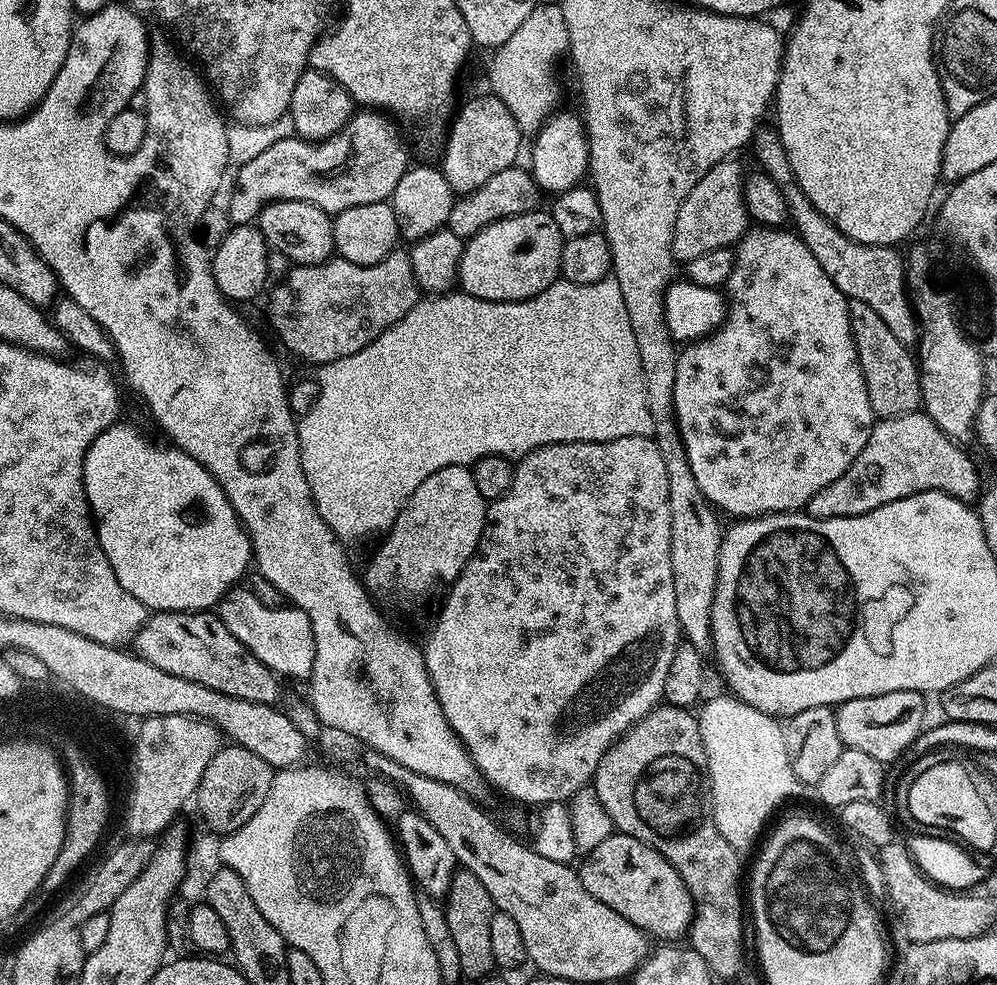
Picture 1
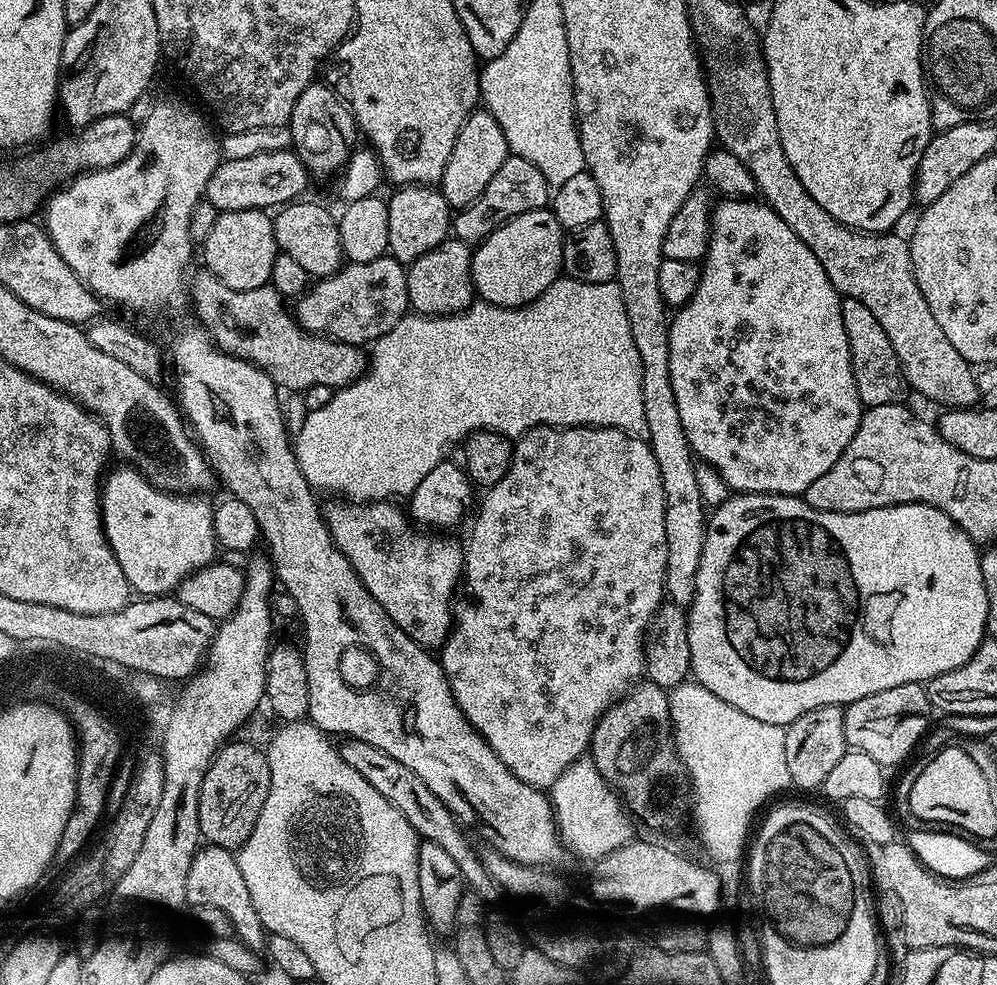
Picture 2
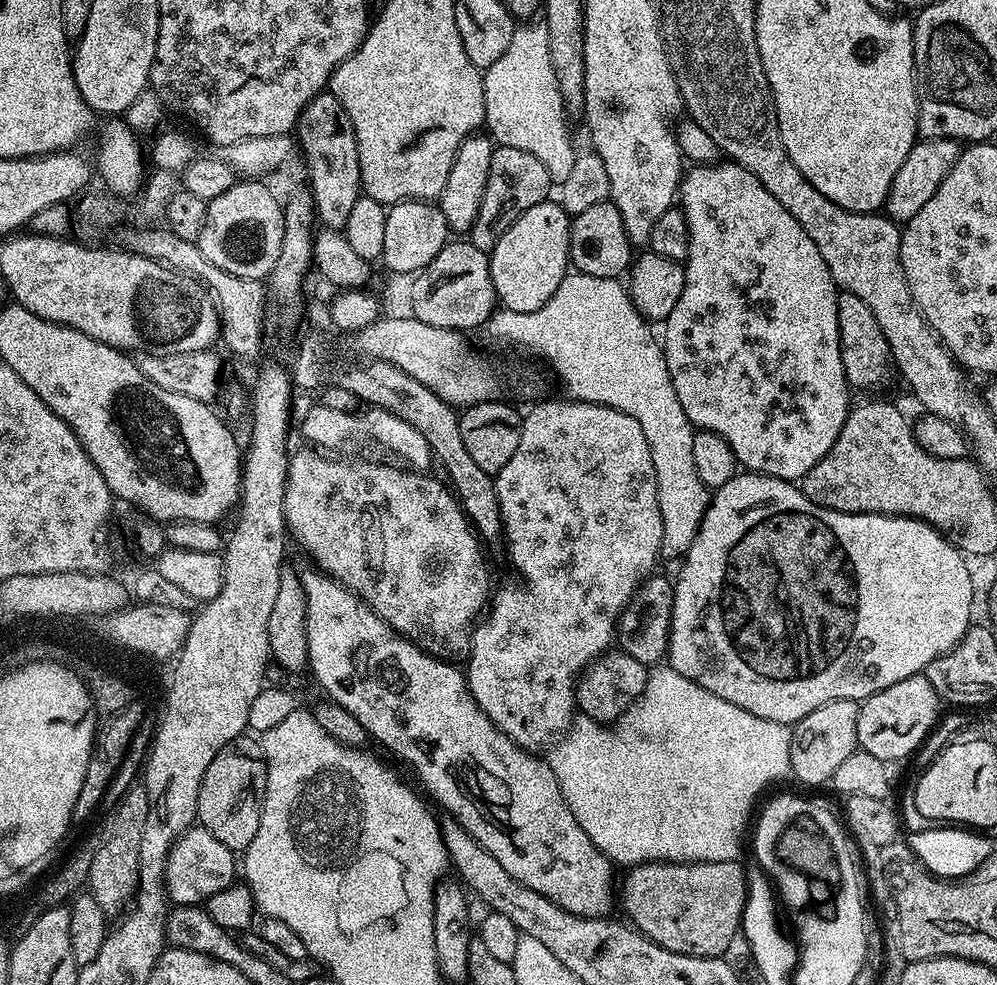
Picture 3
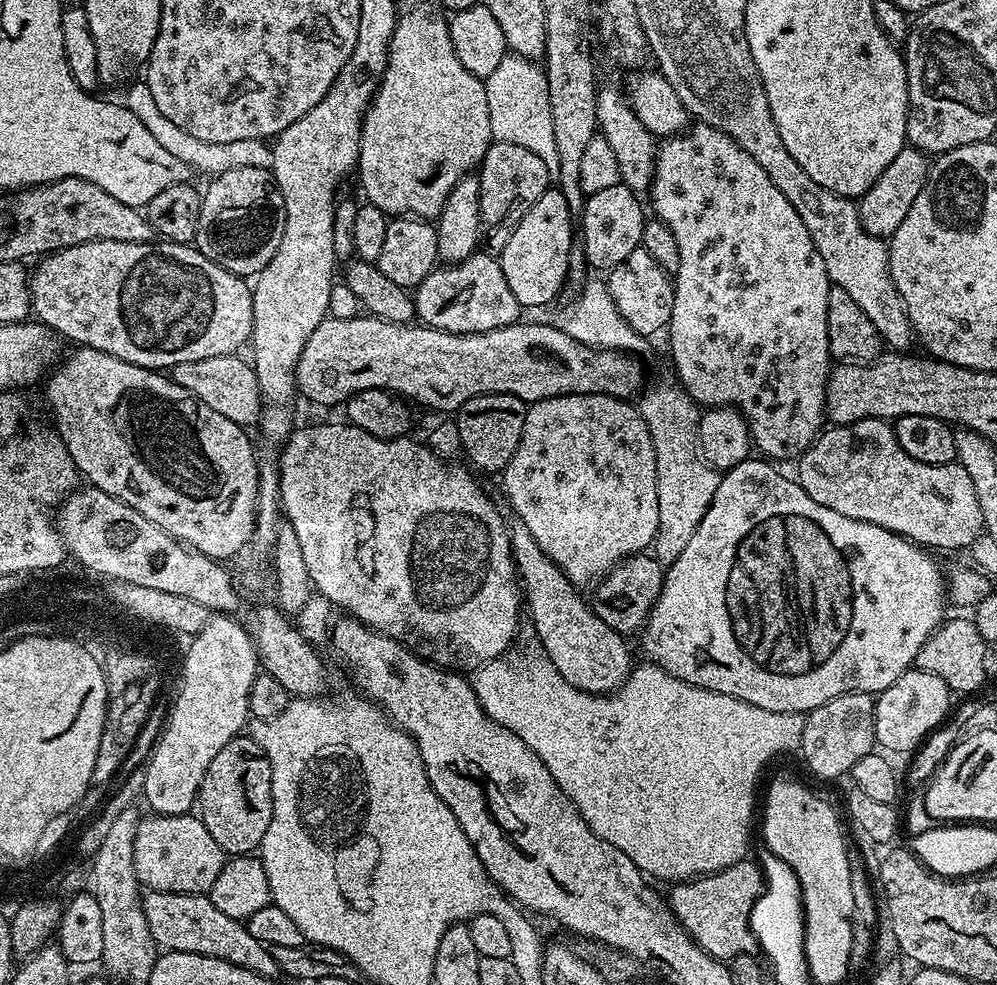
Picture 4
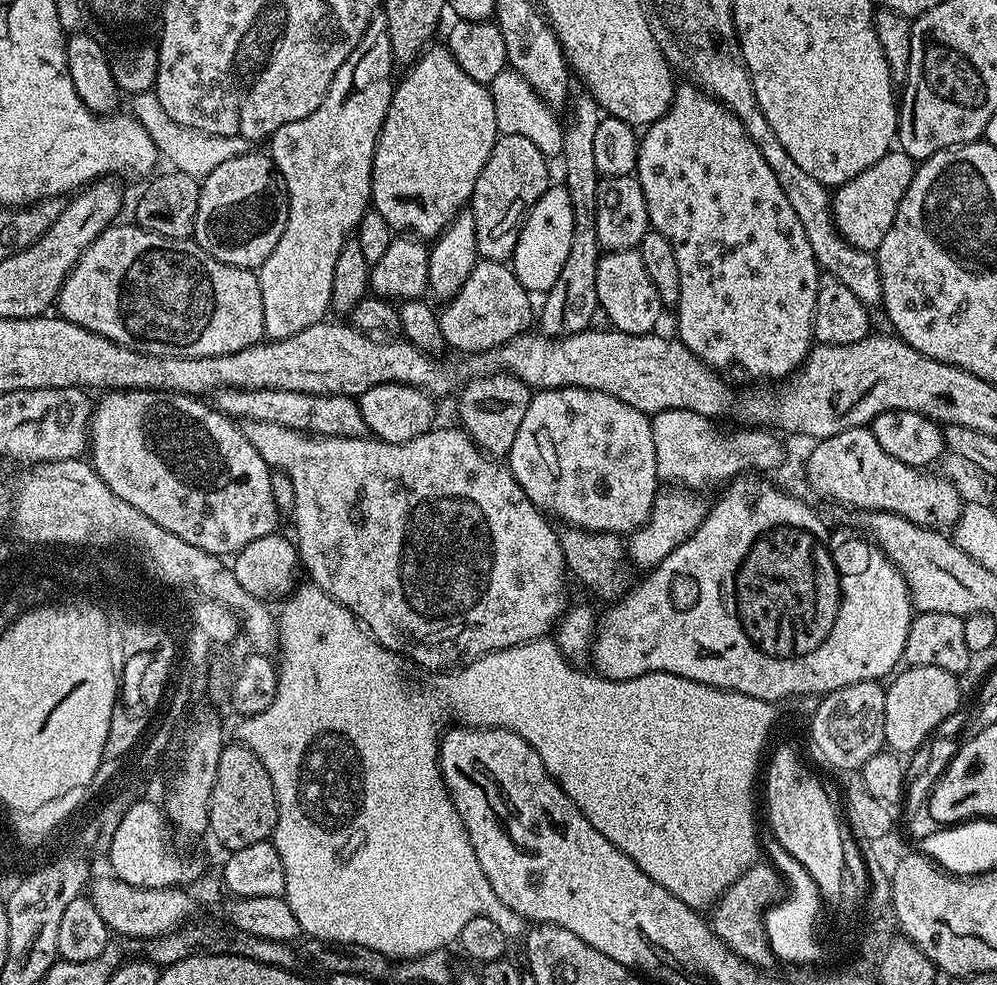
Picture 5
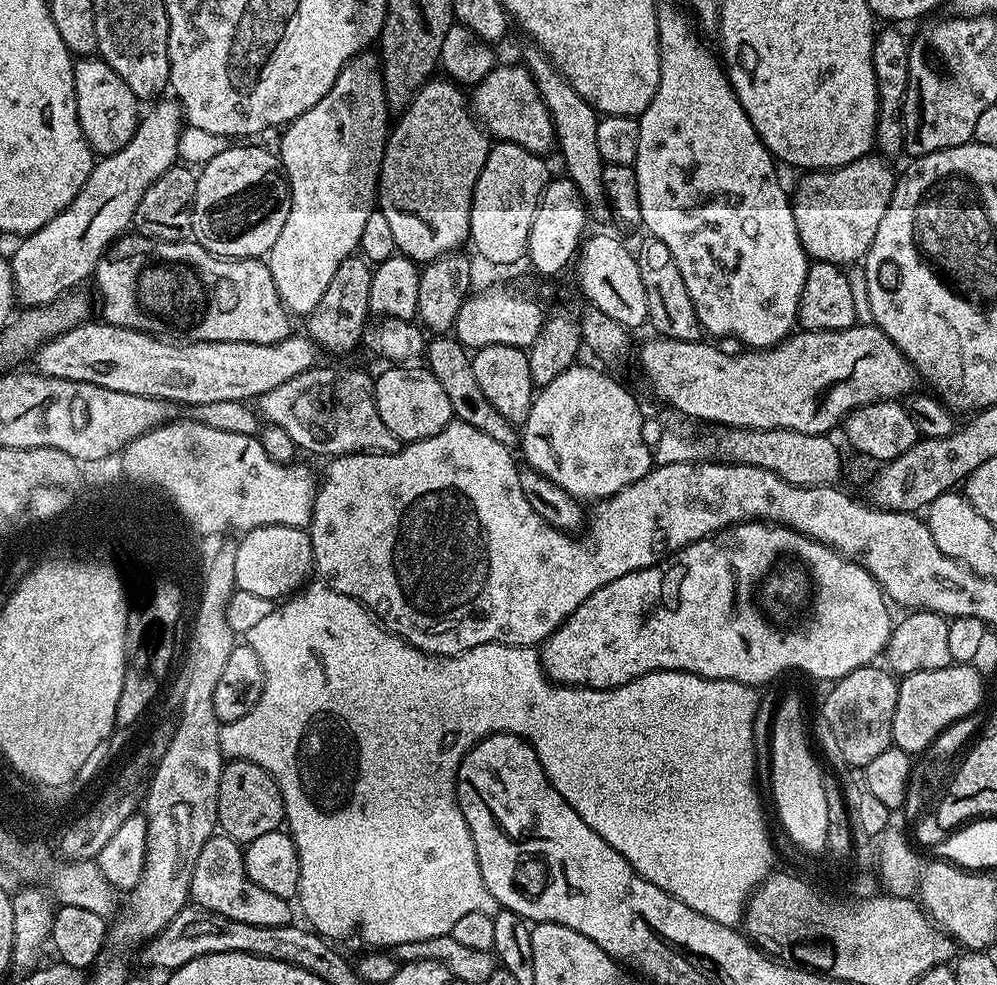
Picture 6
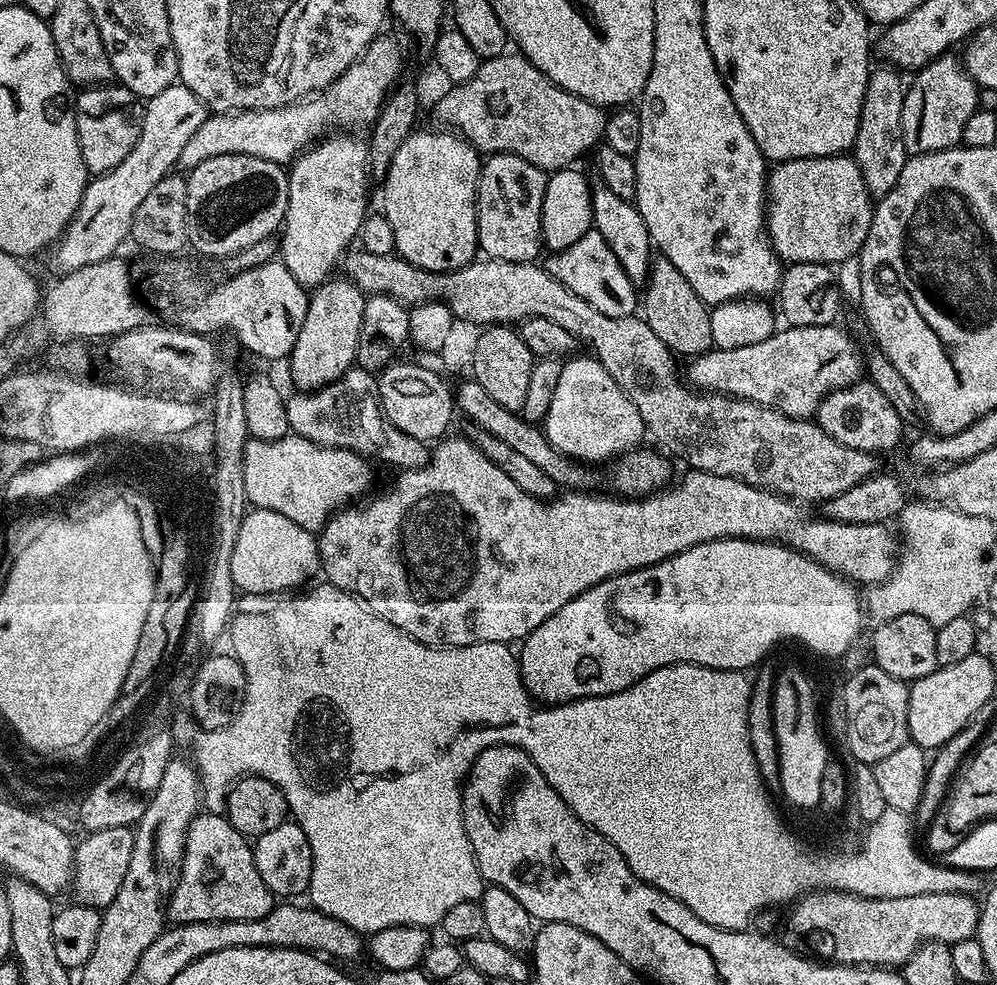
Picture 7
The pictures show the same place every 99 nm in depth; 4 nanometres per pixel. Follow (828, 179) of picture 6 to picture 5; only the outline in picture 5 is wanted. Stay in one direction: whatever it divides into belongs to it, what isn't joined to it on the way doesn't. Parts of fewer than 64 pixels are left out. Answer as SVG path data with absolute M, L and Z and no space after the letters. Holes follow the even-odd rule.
M890 150L882 159L874 162L874 166L862 170L862 174L850 178L850 182L839 185L835 189L832 196L832 215L836 221L837 230L846 238L846 242L850 242L850 246L858 246L858 250L866 250L871 253L875 253L876 248L882 246L882 238L886 238L886 230L890 230L890 226L898 214L898 206L906 194L906 186L910 186L910 182L914 178L916 169L917 165L905 152Z

